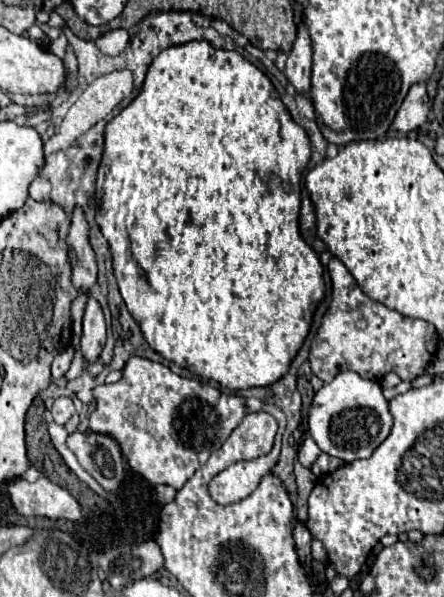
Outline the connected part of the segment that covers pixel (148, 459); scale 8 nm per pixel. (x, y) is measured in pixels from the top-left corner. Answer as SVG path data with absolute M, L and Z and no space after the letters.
M130 357L122 379L112 385L104 383L94 387L94 399L96 411L92 413L90 429L116 439L130 469L152 485L164 483L180 489L192 477L192 473L208 461L210 453L222 447L242 417L252 411L270 413L278 421L278 433L272 451L264 457L262 467L256 467L256 481L250 481L250 487L240 487L244 495L256 489L260 479L272 471L280 455L280 439L286 427L286 417L276 405L256 397L224 395L200 379L180 377L166 365L150 359Z

